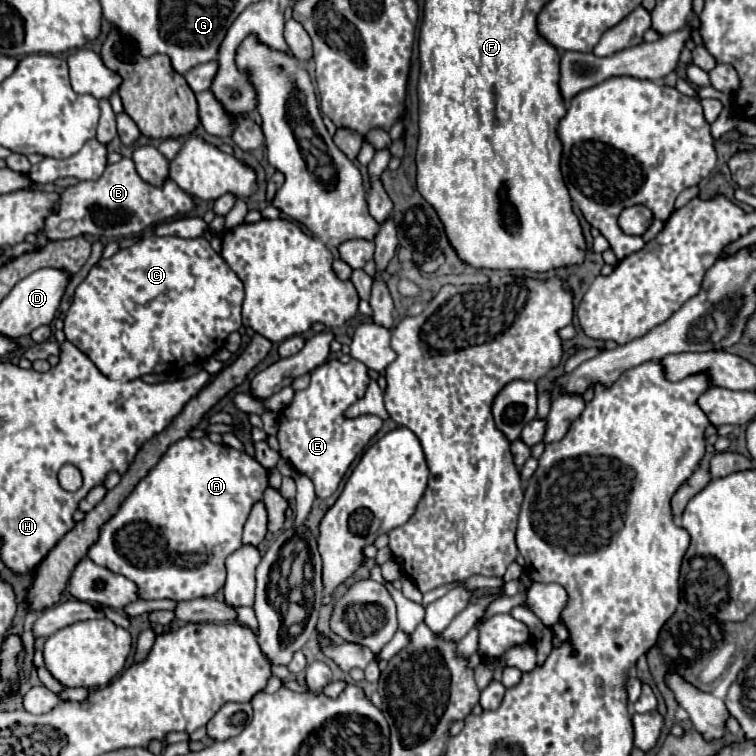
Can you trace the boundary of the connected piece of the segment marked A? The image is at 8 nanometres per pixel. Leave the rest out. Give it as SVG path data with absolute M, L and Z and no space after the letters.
M184 438L168 448L156 468L152 468L124 500L118 514L104 524L98 542L88 550L88 558L134 580L140 588L140 598L144 600L192 600L212 596L224 586L224 560L242 546L242 526L252 504L262 500L266 486L268 472L248 454L226 444L214 444L208 438Z

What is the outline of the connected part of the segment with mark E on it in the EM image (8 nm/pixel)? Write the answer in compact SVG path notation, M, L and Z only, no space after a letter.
M328 360L312 370L310 386L296 392L294 400L280 412L280 456L314 482L318 498L328 498L334 494L348 466L364 450L370 438L382 428L382 418L372 414L356 418L344 416L352 404L364 398L368 380L368 368L362 362L350 360L348 364L342 364L340 360Z

